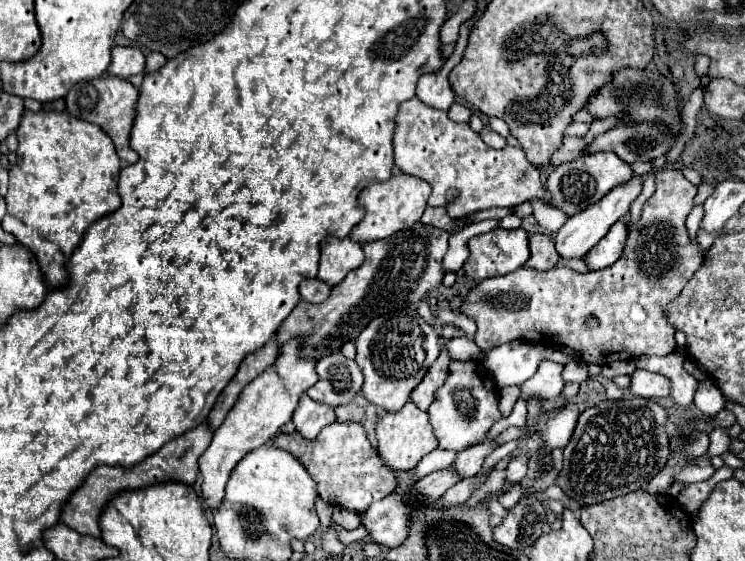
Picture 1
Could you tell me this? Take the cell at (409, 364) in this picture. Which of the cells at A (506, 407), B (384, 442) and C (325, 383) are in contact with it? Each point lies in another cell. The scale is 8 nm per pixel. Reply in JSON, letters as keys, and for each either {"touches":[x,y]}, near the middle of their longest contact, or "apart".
{"A":"apart","B":{"touches":[395,411]},"C":{"touches":[361,373]}}

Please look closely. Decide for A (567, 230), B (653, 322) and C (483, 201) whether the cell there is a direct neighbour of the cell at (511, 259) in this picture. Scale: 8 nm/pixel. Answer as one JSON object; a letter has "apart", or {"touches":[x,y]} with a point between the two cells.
{"A":"apart","B":{"touches":[501,275]},"C":"apart"}

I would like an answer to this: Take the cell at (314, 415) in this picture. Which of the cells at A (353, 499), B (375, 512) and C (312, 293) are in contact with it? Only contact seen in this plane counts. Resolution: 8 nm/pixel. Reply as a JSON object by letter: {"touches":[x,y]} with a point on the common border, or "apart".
{"A":{"touches":[316,435]},"B":"apart","C":"apart"}

